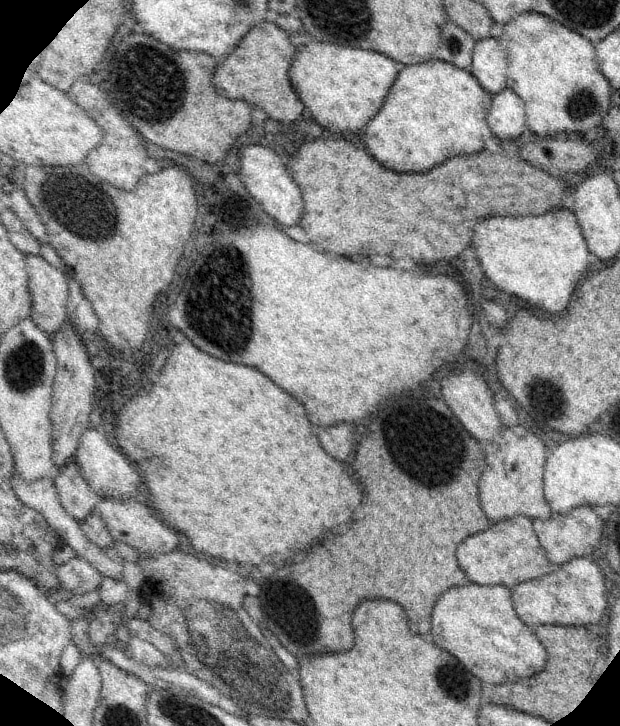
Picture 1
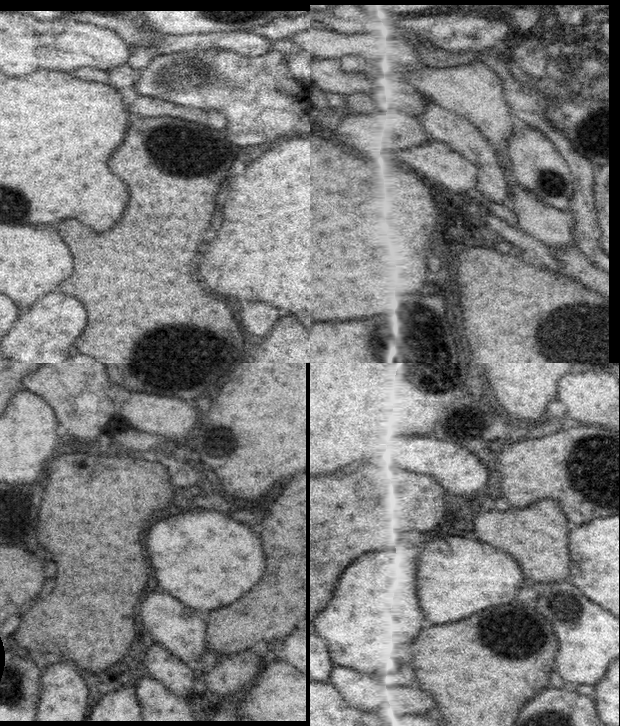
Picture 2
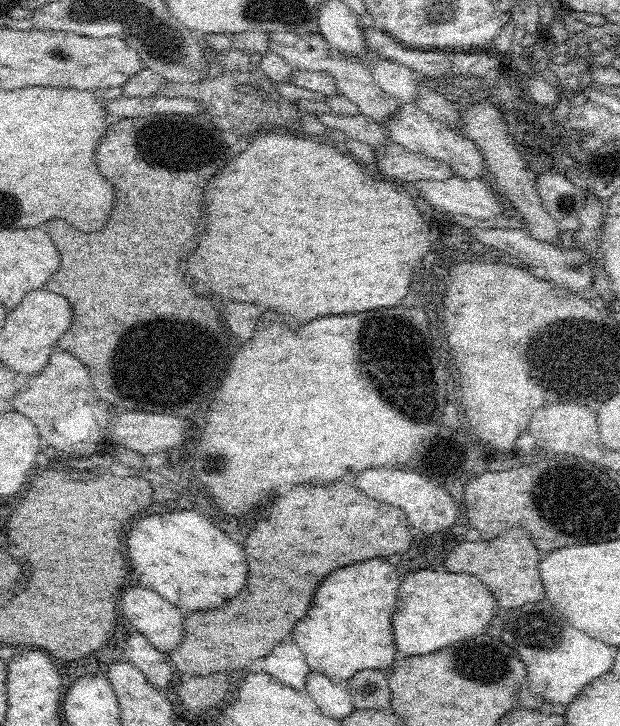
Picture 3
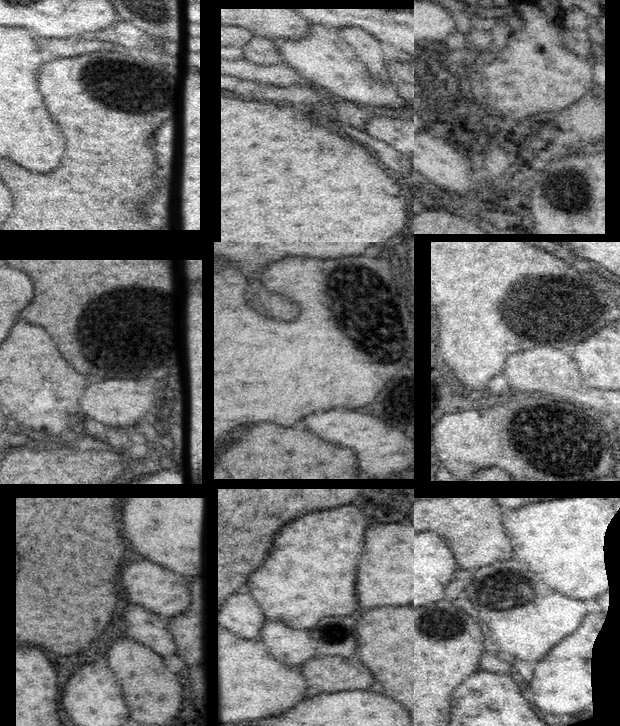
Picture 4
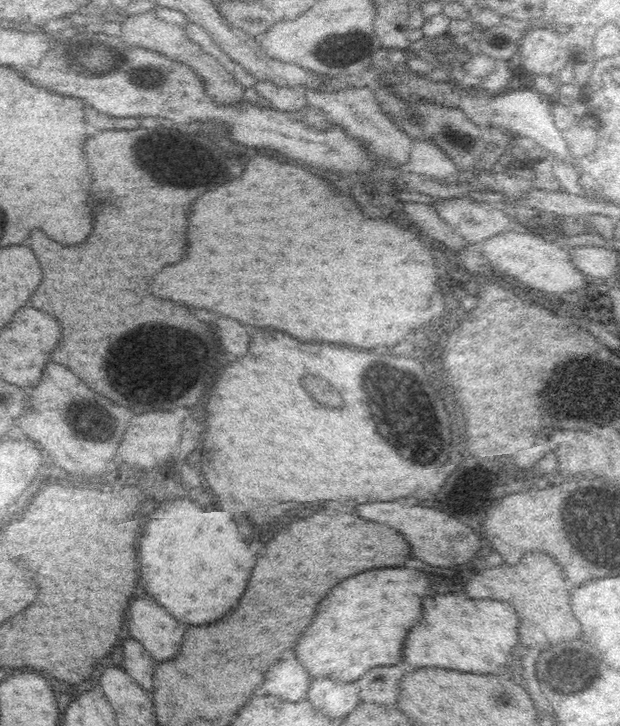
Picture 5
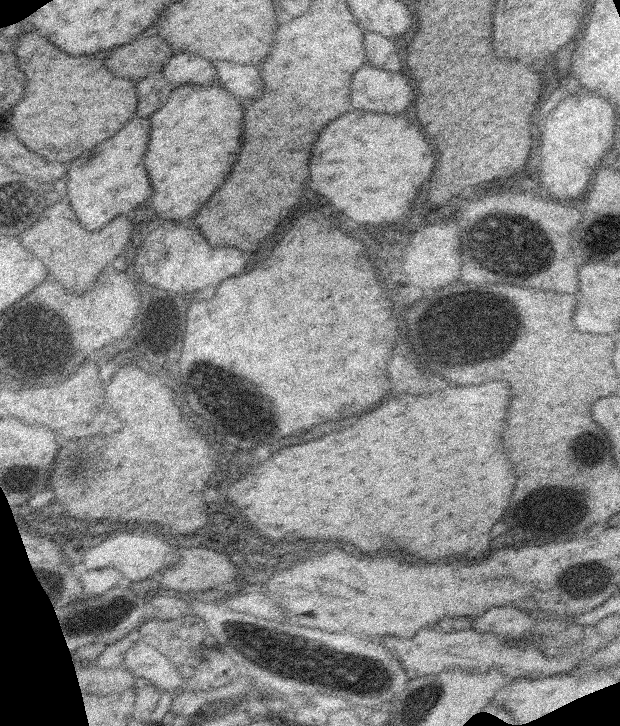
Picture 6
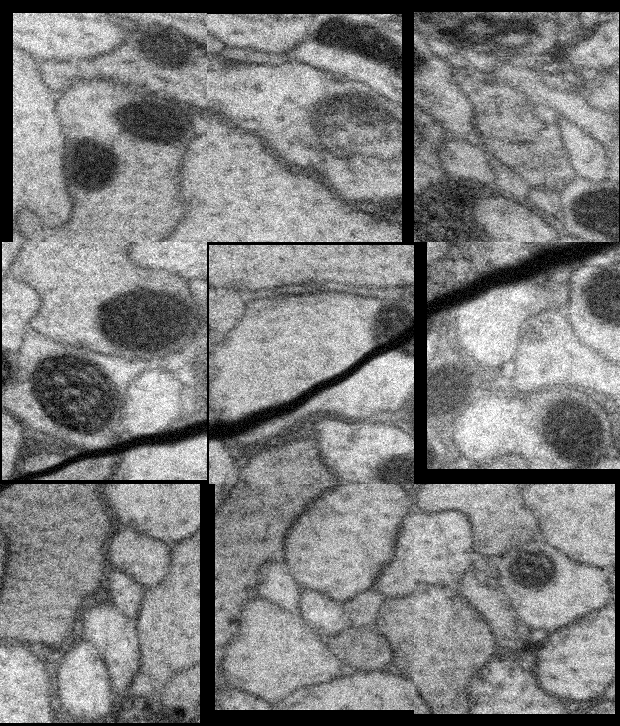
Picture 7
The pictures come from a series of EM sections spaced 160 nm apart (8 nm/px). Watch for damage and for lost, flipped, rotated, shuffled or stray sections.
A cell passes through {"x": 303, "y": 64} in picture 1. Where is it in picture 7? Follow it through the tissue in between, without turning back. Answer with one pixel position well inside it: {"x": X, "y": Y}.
{"x": 436, "y": 549}

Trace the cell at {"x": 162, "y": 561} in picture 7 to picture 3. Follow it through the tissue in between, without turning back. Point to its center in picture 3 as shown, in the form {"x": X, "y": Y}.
{"x": 159, "y": 619}

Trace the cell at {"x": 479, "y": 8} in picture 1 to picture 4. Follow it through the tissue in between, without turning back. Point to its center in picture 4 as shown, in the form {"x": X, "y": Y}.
{"x": 327, "y": 673}

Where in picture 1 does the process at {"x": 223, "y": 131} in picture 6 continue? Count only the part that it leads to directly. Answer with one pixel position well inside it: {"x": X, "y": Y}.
{"x": 434, "y": 110}

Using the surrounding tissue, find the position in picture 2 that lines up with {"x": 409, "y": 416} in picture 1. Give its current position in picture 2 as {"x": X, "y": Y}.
{"x": 210, "y": 366}

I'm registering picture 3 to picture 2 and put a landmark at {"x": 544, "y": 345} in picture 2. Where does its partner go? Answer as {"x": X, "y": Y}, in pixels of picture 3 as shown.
{"x": 537, "y": 364}

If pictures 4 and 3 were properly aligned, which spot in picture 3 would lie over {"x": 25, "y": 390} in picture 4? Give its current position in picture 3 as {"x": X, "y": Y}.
{"x": 54, "y": 416}

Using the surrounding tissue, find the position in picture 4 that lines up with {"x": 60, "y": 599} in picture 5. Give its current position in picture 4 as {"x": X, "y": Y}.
{"x": 41, "y": 568}

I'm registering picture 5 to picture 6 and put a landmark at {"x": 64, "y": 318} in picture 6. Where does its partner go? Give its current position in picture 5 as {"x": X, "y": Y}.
{"x": 564, "y": 535}

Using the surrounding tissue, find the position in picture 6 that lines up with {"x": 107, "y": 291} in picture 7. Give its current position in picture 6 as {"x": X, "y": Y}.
{"x": 522, "y": 349}

